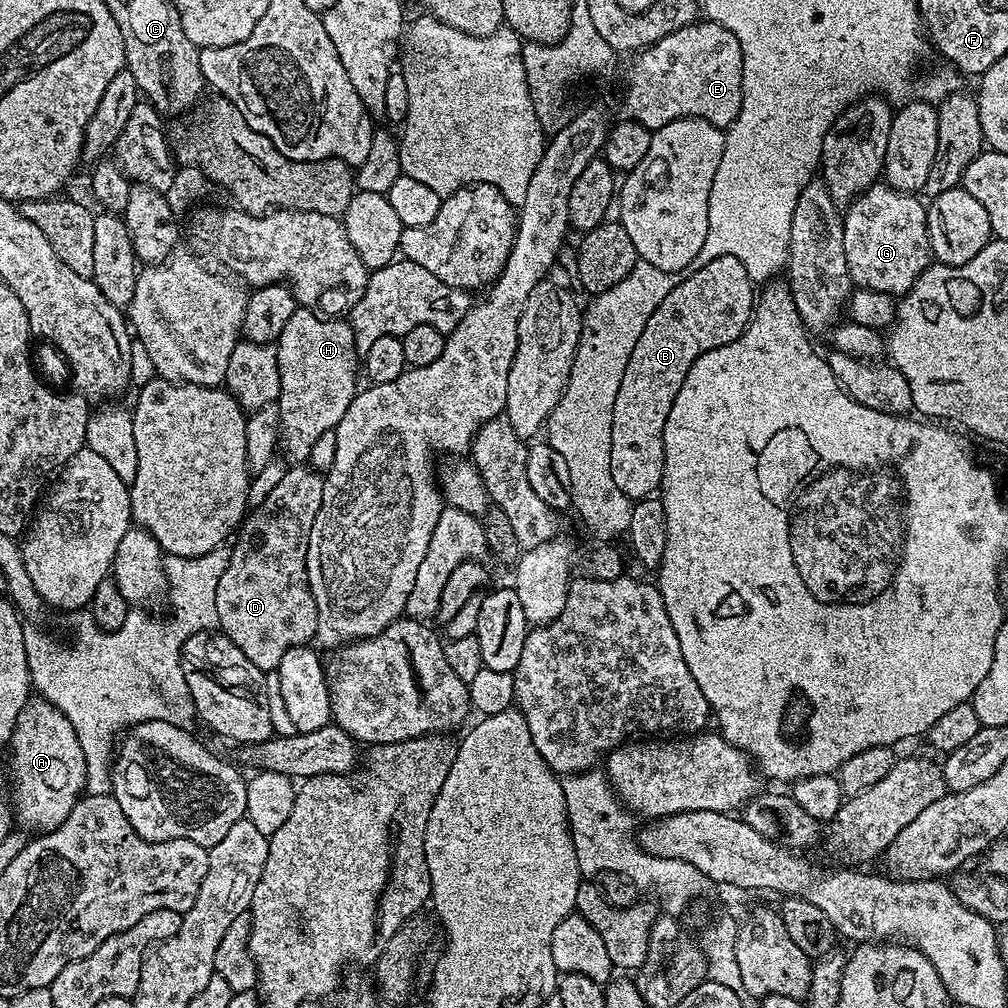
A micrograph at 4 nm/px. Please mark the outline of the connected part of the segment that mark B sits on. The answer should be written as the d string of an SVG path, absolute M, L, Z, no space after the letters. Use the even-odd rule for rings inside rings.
M723 256L689 271L680 279L678 286L662 298L662 306L650 314L650 322L646 322L642 338L638 338L634 345L630 362L626 362L626 374L622 374L622 386L618 386L618 398L614 398L614 422L610 430L610 475L618 490L622 490L622 494L629 496L633 502L645 500L664 483L666 418L670 418L670 406L674 406L674 398L678 398L678 390L682 390L682 382L690 366L694 366L702 354L718 346L726 346L726 342L734 342L734 338L746 330L753 311L754 285L746 266L742 266L738 258Z

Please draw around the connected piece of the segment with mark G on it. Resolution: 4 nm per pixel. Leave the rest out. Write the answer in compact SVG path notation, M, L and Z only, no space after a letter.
M877 182L847 205L843 213L846 263L856 288L878 290L890 297L899 298L911 290L914 282L918 282L920 275L933 263L928 237L928 210L925 201L920 201L920 198L919 195L890 188L887 183Z

